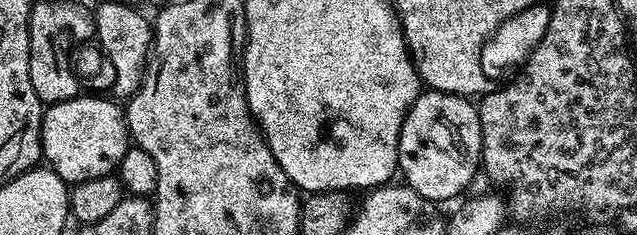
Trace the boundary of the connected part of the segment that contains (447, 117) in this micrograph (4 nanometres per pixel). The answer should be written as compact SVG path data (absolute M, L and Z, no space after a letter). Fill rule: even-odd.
M424 91L410 107L402 123L398 155L399 172L404 173L403 180L418 195L428 201L443 203L456 197L472 180L481 168L480 148L482 131L480 130L479 108L469 98L453 93Z

